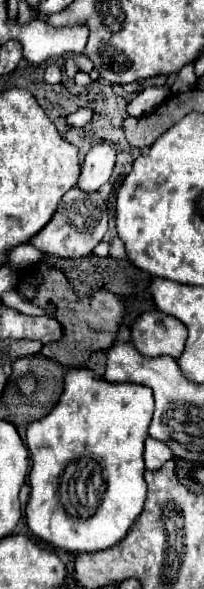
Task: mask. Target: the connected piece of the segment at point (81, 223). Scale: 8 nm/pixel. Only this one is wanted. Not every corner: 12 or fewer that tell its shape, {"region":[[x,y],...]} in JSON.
{"region":[[71,188],[29,244],[83,258],[107,232],[99,192]]}

